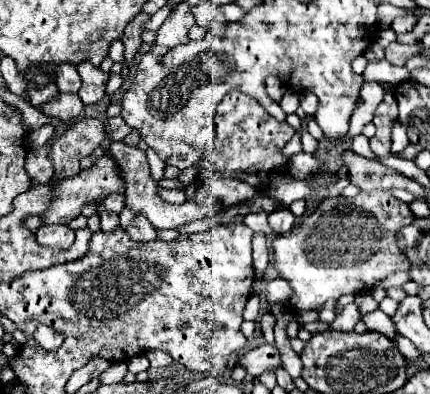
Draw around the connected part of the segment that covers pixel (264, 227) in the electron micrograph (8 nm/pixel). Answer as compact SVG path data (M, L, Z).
M260 211L260 213L248 213L244 215L244 223L254 231L254 233L264 233L264 235L270 235L272 229L268 227L268 221L266 221L266 213Z

